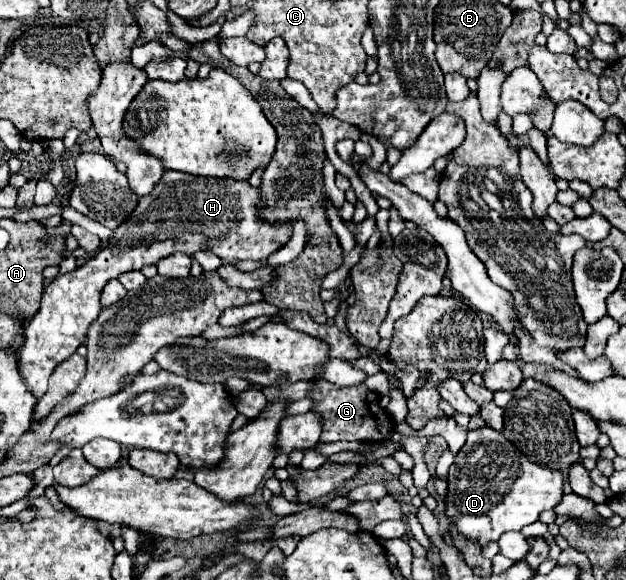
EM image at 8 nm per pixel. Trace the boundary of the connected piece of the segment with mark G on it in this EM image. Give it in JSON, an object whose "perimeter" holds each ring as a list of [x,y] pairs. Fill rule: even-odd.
{"perimeter":[[[318,381],[308,397],[314,399],[314,411],[324,415],[324,429],[320,443],[332,441],[386,441],[394,429],[388,413],[380,407],[380,397],[370,391],[364,383],[352,387],[340,387],[328,381]]]}

